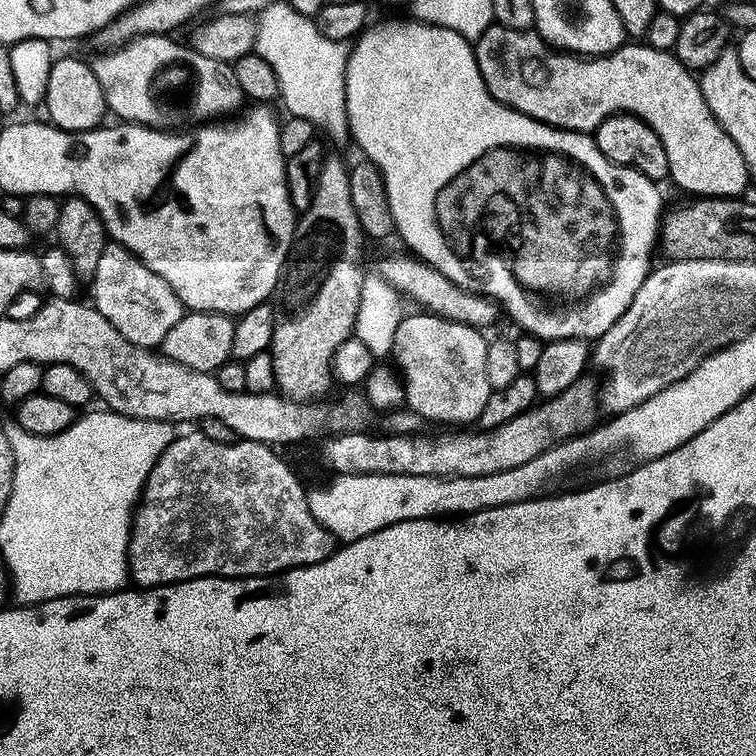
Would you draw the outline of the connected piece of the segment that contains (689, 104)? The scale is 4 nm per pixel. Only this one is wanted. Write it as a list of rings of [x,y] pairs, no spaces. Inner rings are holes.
[[[517,29],[500,32],[494,36],[481,36],[474,46],[480,77],[496,101],[552,127],[585,134],[593,133],[607,116],[638,116],[656,132],[660,147],[666,150],[667,175],[672,176],[673,182],[682,191],[692,192],[688,194],[696,198],[728,198],[733,194],[744,194],[747,190],[750,183],[748,167],[738,146],[713,118],[712,111],[706,106],[699,79],[676,57],[675,51],[652,48],[647,42],[625,42],[615,52],[603,56],[587,58],[563,53],[546,64],[542,58],[531,59],[526,55],[525,33]]]

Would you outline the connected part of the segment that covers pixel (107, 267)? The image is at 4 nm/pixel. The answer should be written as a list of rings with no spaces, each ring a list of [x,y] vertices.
[[[115,242],[105,243],[104,249],[100,251],[96,274],[91,277],[90,284],[92,284],[90,300],[94,307],[127,341],[140,347],[154,348],[161,345],[170,327],[174,326],[175,322],[178,322],[184,313],[182,303],[173,293],[169,284],[154,274],[128,249]]]

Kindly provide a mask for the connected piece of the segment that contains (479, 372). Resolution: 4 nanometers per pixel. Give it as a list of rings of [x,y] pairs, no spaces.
[[[420,314],[424,316],[405,315],[397,332],[394,334],[391,355],[396,356],[395,367],[400,367],[399,375],[404,385],[404,398],[409,412],[415,412],[421,421],[444,422],[448,426],[468,426],[479,421],[482,406],[486,406],[486,398],[490,398],[492,388],[483,373],[484,350],[486,340],[477,329],[457,326],[450,320],[440,316]]]

